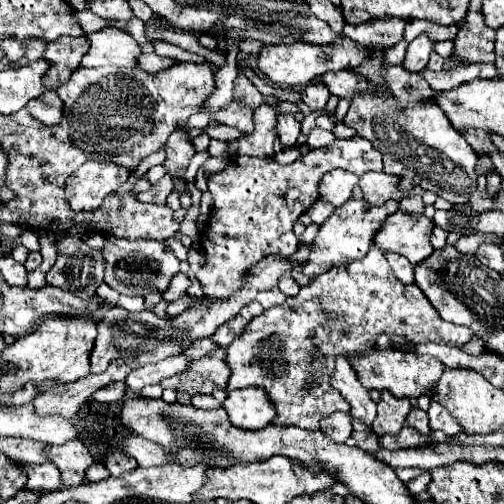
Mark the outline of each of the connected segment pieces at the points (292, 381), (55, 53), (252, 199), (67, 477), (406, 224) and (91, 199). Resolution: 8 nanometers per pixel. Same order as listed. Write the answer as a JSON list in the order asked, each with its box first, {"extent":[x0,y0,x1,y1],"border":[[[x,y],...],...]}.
[{"extent":[228,246,474,430],"border":[[[372,246],[364,258],[334,264],[328,272],[312,278],[296,296],[264,310],[234,338],[228,346],[232,370],[228,392],[244,386],[262,386],[276,406],[274,424],[318,430],[320,418],[336,410],[350,410],[350,404],[328,382],[336,354],[348,358],[350,354],[366,352],[382,332],[404,336],[414,345],[432,342],[464,346],[474,336],[466,326],[444,322],[428,298],[420,294],[420,288],[402,284],[392,274],[384,254]]]},{"extent":[42,36,88,90],"border":[[[60,36],[58,40],[50,42],[46,46],[46,52],[42,58],[50,64],[48,74],[44,78],[44,86],[50,90],[56,90],[64,82],[70,80],[70,76],[80,68],[80,60],[88,50],[88,42],[84,36],[72,38],[72,36]]]},{"extent":[198,136,382,298],"border":[[[354,136],[348,140],[334,140],[328,148],[310,150],[288,166],[272,158],[232,156],[220,174],[212,174],[208,184],[214,196],[214,208],[208,218],[208,228],[204,228],[206,238],[200,240],[206,254],[206,264],[198,270],[204,294],[216,298],[234,294],[242,286],[246,268],[268,254],[294,254],[298,250],[298,238],[292,232],[292,224],[316,202],[322,176],[334,168],[344,168],[358,176],[370,170],[380,172],[382,154],[372,142]]]},{"extent":[46,442,94,488],"border":[[[66,442],[62,446],[50,446],[46,450],[48,458],[60,468],[64,488],[74,488],[84,484],[84,474],[88,466],[94,464],[94,458],[84,442]]]},{"extent":[374,212,434,264],"border":[[[404,212],[390,214],[382,228],[374,234],[374,244],[382,252],[396,252],[404,258],[408,258],[412,264],[418,264],[426,260],[434,248],[430,244],[434,222],[426,216],[412,218]]]},{"extent":[66,161,128,212],"border":[[[88,161],[68,178],[66,200],[76,212],[92,212],[126,180],[128,168],[114,162]]]}]

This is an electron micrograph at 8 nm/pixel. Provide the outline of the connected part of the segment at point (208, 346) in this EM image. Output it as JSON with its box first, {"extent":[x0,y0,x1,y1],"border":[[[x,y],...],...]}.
{"extent":[184,338,216,360],"border":[[[204,338],[204,340],[200,340],[200,342],[194,342],[188,350],[184,350],[184,354],[188,354],[192,360],[198,360],[198,358],[202,358],[202,356],[208,356],[214,348],[216,348],[216,344],[212,344],[210,338]]]}

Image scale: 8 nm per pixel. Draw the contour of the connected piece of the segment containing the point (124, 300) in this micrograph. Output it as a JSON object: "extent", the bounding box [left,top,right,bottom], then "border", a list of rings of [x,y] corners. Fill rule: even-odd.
{"extent":[118,296,146,312],"border":[[[120,296],[118,306],[126,308],[126,310],[130,310],[130,312],[146,310],[146,306],[144,306],[144,298],[142,298],[142,296]]]}

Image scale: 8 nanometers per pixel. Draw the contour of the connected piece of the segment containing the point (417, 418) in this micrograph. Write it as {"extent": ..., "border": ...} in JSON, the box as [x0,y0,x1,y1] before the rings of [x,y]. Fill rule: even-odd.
{"extent":[406,408,430,436],"border":[[[414,408],[410,410],[408,418],[406,418],[406,424],[412,426],[420,436],[428,436],[430,434],[430,426],[428,426],[428,414],[420,408]]]}

